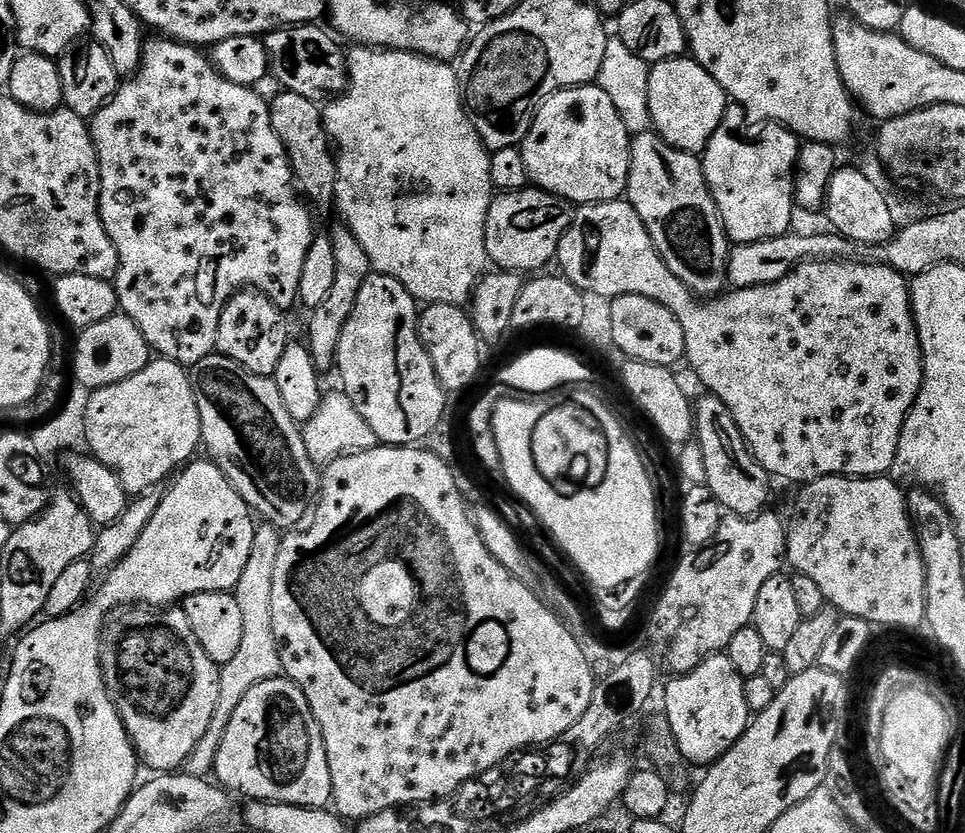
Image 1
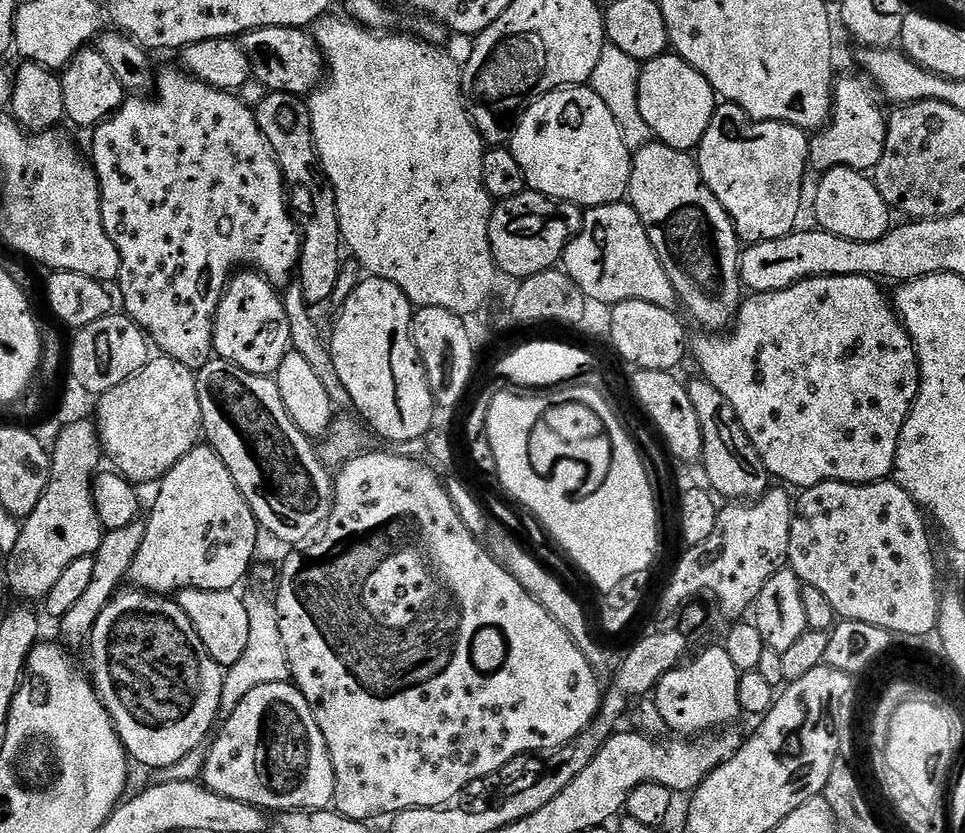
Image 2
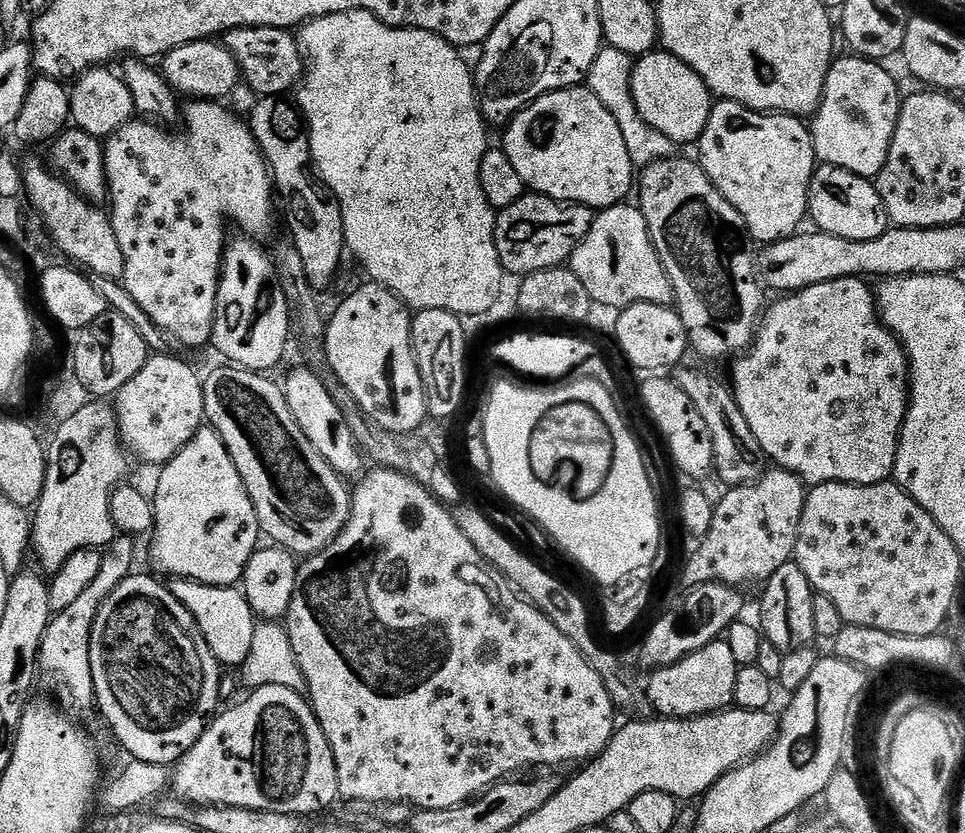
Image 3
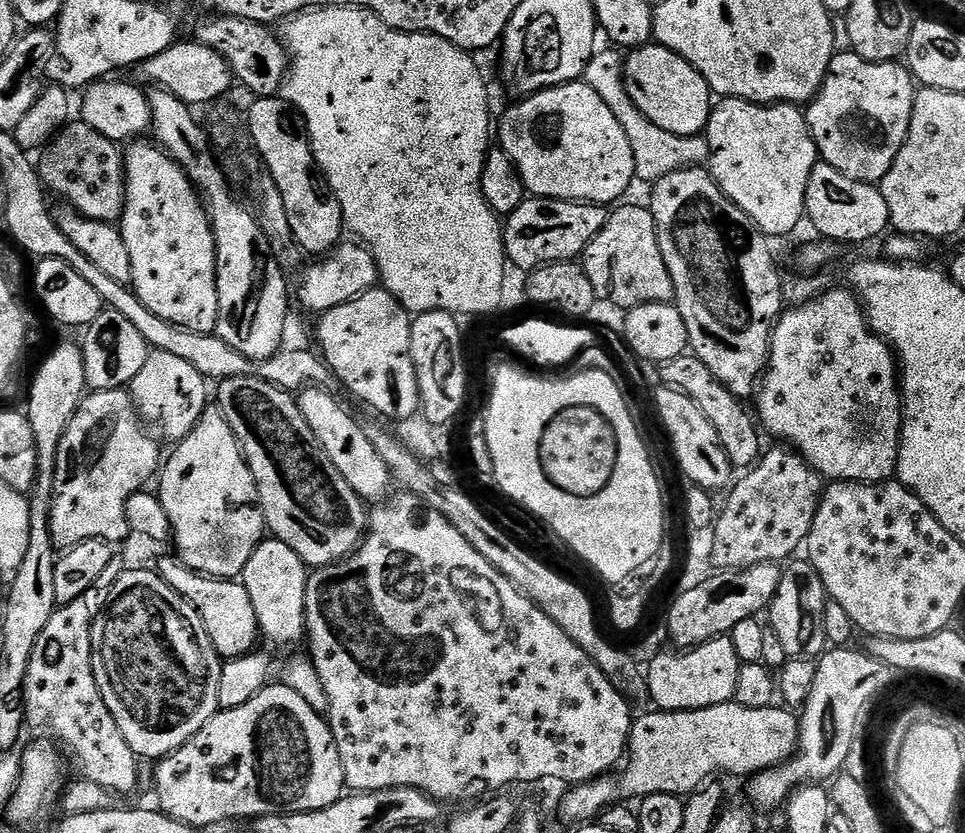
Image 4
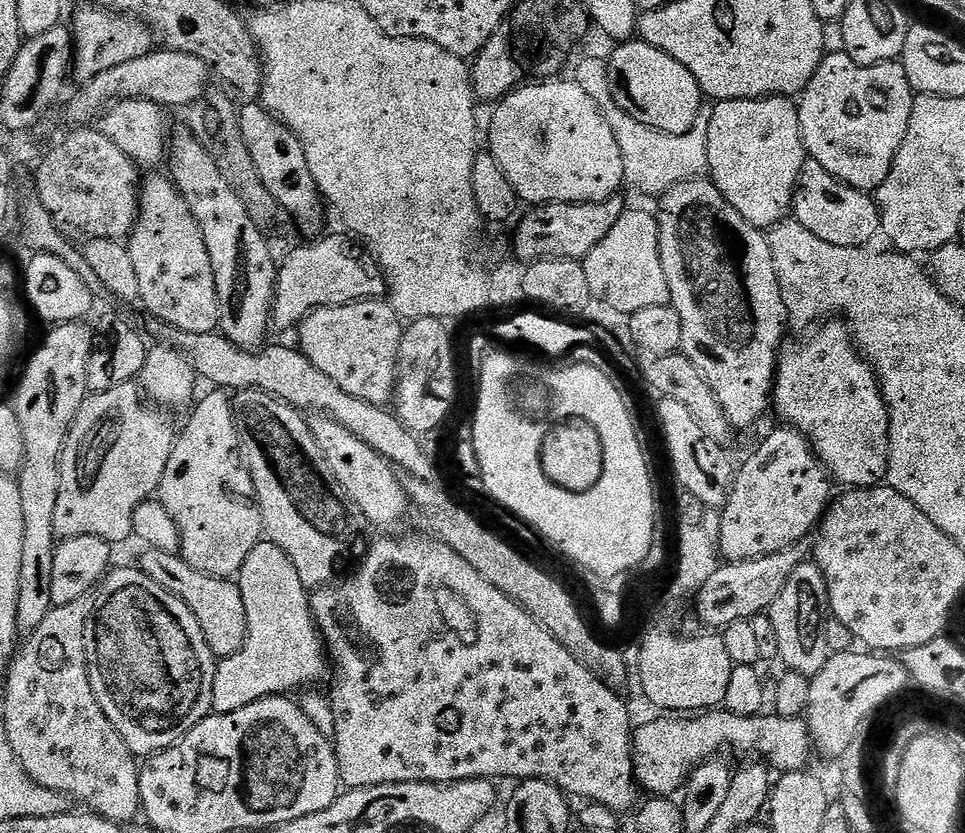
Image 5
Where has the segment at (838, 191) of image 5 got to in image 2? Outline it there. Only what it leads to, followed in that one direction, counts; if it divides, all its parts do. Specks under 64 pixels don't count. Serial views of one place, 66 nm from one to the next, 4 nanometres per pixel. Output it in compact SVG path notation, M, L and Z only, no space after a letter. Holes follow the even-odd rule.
M831 168L819 178L816 220L823 231L838 234L838 238L850 238L854 242L874 242L889 232L893 213L875 183L865 173L855 168Z

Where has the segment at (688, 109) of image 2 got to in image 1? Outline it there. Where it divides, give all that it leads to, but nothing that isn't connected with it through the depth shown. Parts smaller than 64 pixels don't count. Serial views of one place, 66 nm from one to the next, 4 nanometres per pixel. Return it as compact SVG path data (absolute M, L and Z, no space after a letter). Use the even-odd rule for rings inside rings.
M687 55L675 56L672 60L651 65L648 73L648 105L656 135L680 152L703 153L714 130L718 130L722 122L730 97L697 60Z

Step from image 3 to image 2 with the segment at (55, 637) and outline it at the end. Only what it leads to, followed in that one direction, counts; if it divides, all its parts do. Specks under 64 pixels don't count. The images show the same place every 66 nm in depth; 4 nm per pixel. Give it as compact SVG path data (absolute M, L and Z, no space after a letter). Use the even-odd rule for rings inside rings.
M140 522L130 524L122 530L105 531L102 546L98 546L94 556L94 579L90 581L90 587L86 589L86 594L82 594L82 599L75 604L74 610L70 610L59 621L60 632L69 645L80 644L83 640L85 643L91 637L92 627L98 622L98 614L102 614L102 610L112 601L113 596L121 591L123 584L120 583L129 579L132 563L137 550L142 546L143 537L144 524Z

